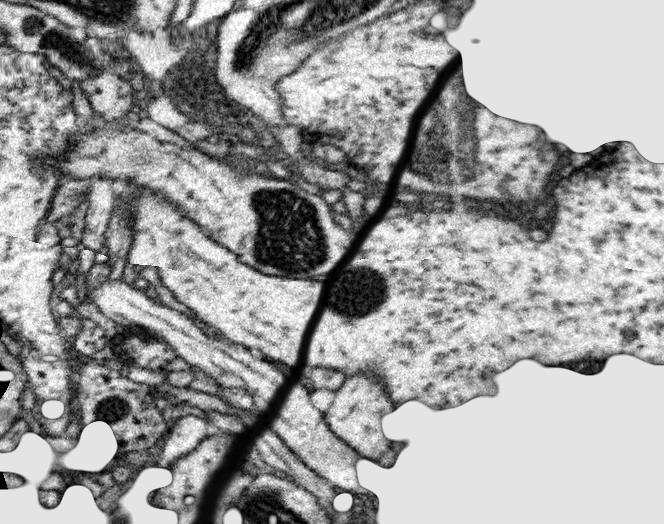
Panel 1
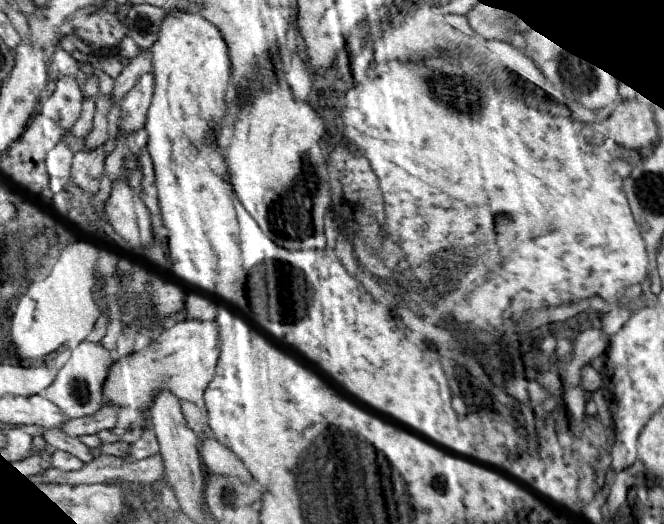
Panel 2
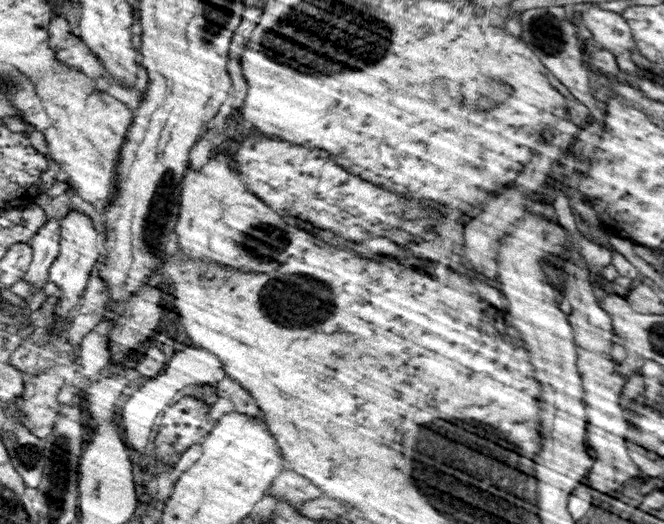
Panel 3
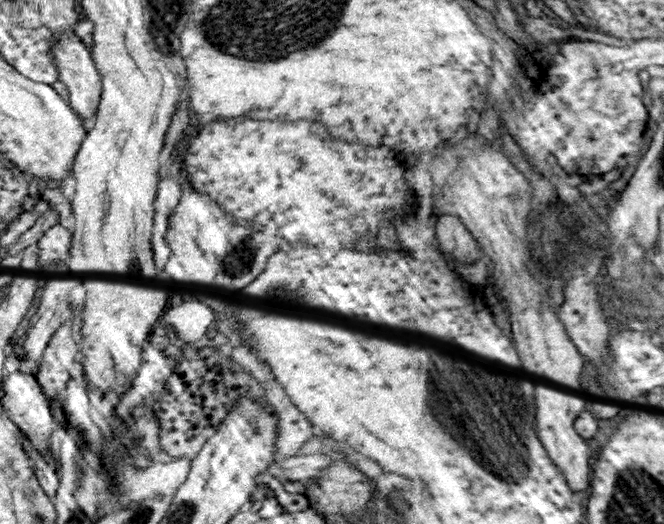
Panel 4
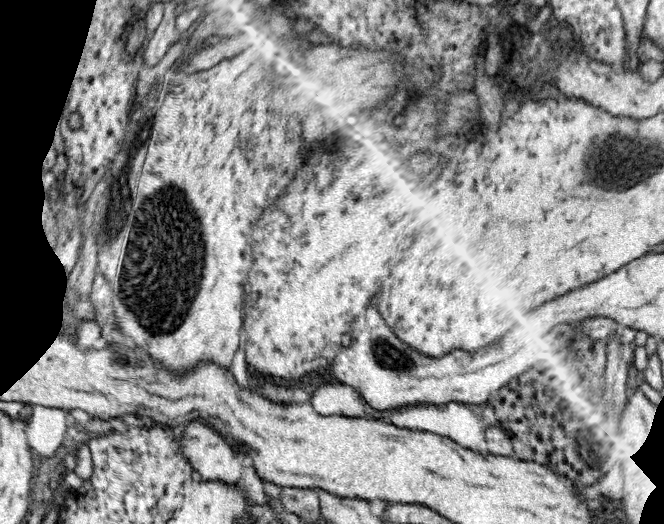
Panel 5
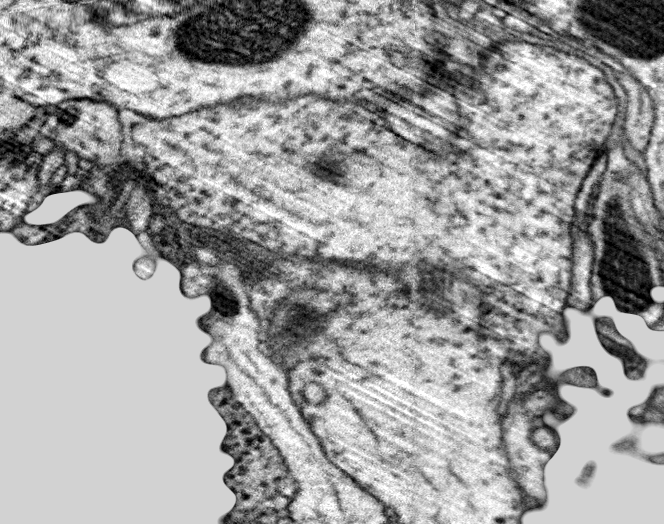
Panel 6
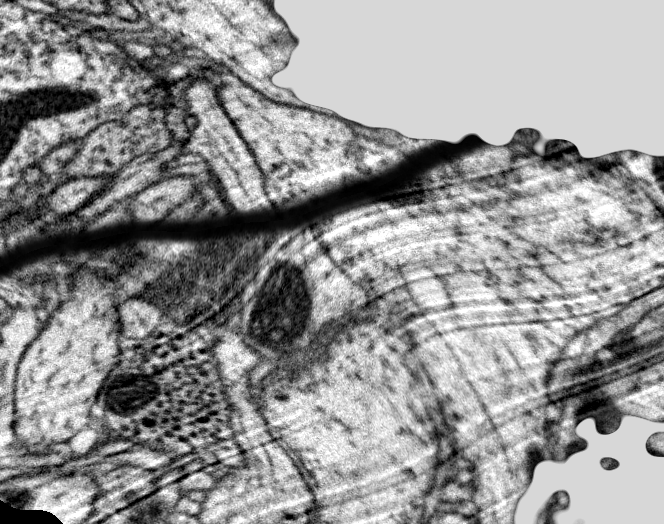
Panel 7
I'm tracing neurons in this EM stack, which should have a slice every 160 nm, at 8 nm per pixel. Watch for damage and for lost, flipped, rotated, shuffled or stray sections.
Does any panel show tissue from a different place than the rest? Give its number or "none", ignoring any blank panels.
none

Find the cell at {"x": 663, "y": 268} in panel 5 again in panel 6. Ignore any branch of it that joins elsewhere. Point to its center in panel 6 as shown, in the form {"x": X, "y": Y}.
{"x": 332, "y": 518}

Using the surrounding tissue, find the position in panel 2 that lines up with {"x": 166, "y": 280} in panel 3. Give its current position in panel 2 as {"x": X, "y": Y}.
{"x": 183, "y": 213}

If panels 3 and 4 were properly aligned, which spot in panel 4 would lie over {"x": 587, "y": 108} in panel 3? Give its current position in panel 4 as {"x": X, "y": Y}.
{"x": 546, "y": 47}

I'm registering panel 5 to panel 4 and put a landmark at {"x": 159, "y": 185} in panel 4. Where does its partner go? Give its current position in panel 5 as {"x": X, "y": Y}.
{"x": 298, "y": 397}

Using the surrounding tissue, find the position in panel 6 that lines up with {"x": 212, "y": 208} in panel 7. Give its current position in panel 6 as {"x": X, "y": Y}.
{"x": 147, "y": 241}

